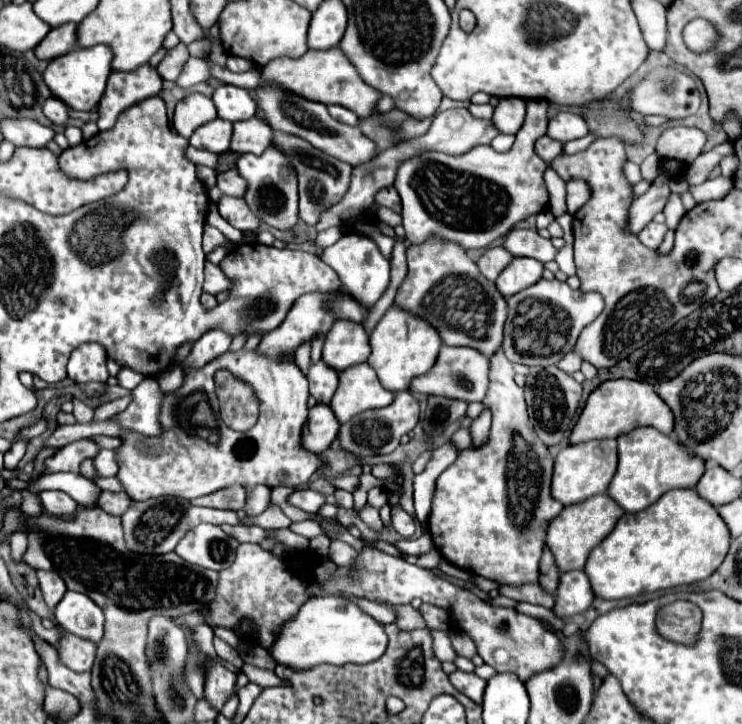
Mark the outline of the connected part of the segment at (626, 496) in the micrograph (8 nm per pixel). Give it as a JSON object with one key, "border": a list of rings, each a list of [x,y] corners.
{"border":[[[634,428],[630,434],[624,434],[618,438],[618,470],[610,482],[608,494],[626,510],[626,512],[640,512],[654,504],[664,492],[674,488],[694,488],[700,476],[704,474],[704,460],[698,456],[690,456],[688,450],[674,438],[662,434],[656,428]]]}

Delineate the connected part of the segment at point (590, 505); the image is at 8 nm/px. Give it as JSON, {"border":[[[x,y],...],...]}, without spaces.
{"border":[[[598,494],[594,498],[588,498],[586,502],[570,504],[566,506],[548,526],[546,534],[546,544],[550,546],[560,572],[568,570],[582,570],[586,566],[586,560],[592,552],[594,546],[598,546],[616,526],[618,518],[624,514],[624,510],[608,496],[608,494]]]}

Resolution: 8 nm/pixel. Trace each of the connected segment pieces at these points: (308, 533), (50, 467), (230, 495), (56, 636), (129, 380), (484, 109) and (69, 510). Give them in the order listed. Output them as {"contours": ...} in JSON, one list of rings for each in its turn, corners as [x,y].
{"contours":[[[[315,521],[294,522],[289,529],[309,540],[323,534],[320,525]]],[[[94,440],[72,442],[72,444],[60,448],[54,456],[46,458],[44,474],[54,474],[54,472],[74,472],[74,474],[78,474],[80,464],[86,458],[92,460],[98,452],[100,452],[100,446]]],[[[242,488],[218,490],[206,498],[196,498],[192,504],[206,506],[206,508],[218,508],[218,510],[242,510],[246,504],[246,490]]],[[[28,610],[30,612],[30,618],[32,618],[32,624],[34,624],[34,630],[38,632],[38,636],[40,638],[44,638],[48,644],[58,644],[58,640],[60,640],[60,632],[58,632],[58,628],[52,628],[52,630],[46,630],[44,626],[42,626],[42,622],[40,622],[40,618],[36,616],[36,614],[32,614],[32,610]]],[[[121,368],[118,375],[118,384],[130,391],[136,388],[146,377],[129,368]]],[[[470,104],[468,110],[470,110],[470,114],[472,114],[474,118],[486,118],[486,120],[490,120],[490,118],[492,118],[492,112],[494,112],[494,108],[492,108],[490,104],[484,104],[484,106]]],[[[42,490],[40,502],[42,502],[44,510],[54,516],[70,516],[78,508],[78,504],[68,494],[58,492],[58,490]]]]}

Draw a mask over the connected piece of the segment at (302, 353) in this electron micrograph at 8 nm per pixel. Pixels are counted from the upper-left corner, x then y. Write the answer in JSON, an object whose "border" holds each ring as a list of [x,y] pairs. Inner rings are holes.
{"border":[[[306,342],[298,347],[295,352],[296,363],[306,375],[311,363],[311,342]]]}

